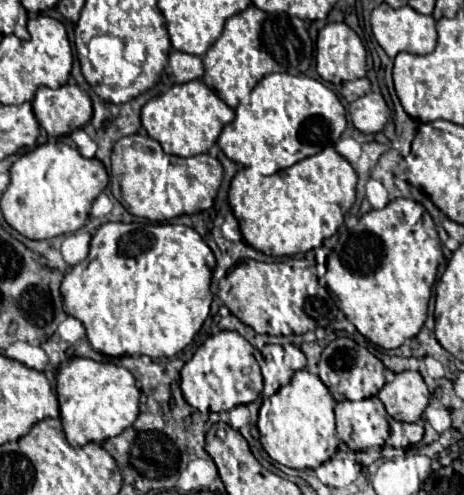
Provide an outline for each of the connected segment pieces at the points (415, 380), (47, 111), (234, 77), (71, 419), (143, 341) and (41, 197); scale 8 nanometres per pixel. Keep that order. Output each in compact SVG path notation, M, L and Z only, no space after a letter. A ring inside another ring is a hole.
M407 370L395 374L395 380L381 388L379 400L395 420L419 422L429 402L429 390L419 372Z
M75 84L61 88L39 88L33 100L37 122L49 136L65 136L83 128L91 120L91 100L85 90Z
M249 6L225 22L221 38L203 56L203 82L213 88L213 92L217 92L229 108L237 108L239 98L251 92L265 74L303 74L311 64L311 56L313 42L299 18L287 14L267 14L255 6Z
M71 358L57 374L57 400L61 406L61 422L71 446L87 442L105 442L129 428L139 414L141 392L129 370L111 362L95 362L91 358Z
M133 220L129 224L123 222L107 222L103 226L97 228L93 240L91 240L91 250L89 256L79 262L77 266L73 266L63 282L61 282L61 296L63 296L63 310L71 316L75 316L77 320L83 322L85 330L87 330L87 340L95 351L105 356L149 356L149 358L169 358L169 356L177 355L187 344L191 344L191 340L195 338L195 334L201 330L205 318L209 316L209 306L211 306L211 290L209 290L209 282L211 282L211 272L215 268L215 256L211 252L211 248L203 242L203 238L189 226L181 226L181 224L153 224L147 220Z
M47 142L19 156L9 174L11 182L1 196L1 212L7 224L29 240L49 240L83 228L93 200L109 182L101 160L83 158L65 142Z

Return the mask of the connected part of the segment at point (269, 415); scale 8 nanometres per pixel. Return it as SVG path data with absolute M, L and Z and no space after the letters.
M307 370L295 372L287 386L279 388L271 398L263 399L257 421L261 446L275 462L283 466L297 470L321 466L335 454L339 444L335 434L333 404L335 400L331 392L325 388L325 384L321 384L317 374Z

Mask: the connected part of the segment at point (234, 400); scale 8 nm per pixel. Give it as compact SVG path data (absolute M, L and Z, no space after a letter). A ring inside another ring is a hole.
M217 332L209 336L193 354L193 358L181 368L181 392L185 400L201 410L201 412L227 412L239 404L249 404L253 402L263 390L263 377L255 356L253 356L253 346L237 332Z

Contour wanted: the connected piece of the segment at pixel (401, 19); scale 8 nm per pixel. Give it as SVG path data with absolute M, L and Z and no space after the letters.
M381 4L371 12L371 28L373 36L379 42L379 46L395 58L399 52L409 52L409 54L429 54L433 52L437 44L437 32L435 32L435 20L433 16L425 16L415 12L411 6L403 6L399 10L389 8L389 4Z

